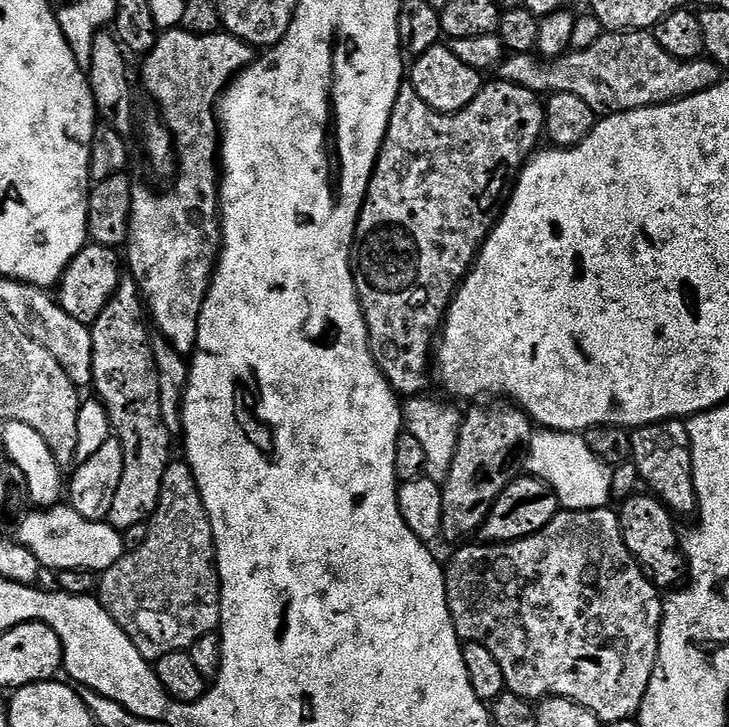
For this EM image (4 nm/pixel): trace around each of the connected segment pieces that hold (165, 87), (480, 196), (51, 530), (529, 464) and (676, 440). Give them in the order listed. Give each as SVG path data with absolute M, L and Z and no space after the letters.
M168 30L157 35L156 44L143 57L144 88L157 104L158 115L170 130L178 165L172 189L155 192L144 184L137 183L132 190L130 230L126 245L126 268L131 279L140 288L147 315L158 333L178 355L191 357L198 338L198 318L204 305L212 276L216 273L216 261L220 259L220 121L218 105L225 88L243 68L254 59L251 44L230 36L221 30L209 36L190 34L183 30Z
M499 78L493 80L493 84L485 83L481 87L478 98L474 98L474 102L470 102L470 106L466 106L461 112L449 113L435 112L433 108L426 106L426 102L422 102L422 98L418 98L411 82L401 84L398 98L394 102L394 110L390 114L390 122L380 147L380 153L376 159L376 165L372 171L370 186L364 196L364 205L360 208L360 217L356 223L356 237L352 239L352 277L356 283L356 293L360 299L362 314L368 327L368 345L372 351L374 362L380 367L380 373L388 380L392 391L404 398L419 397L423 393L420 391L427 386L428 376L424 371L428 368L428 360L430 368L430 349L441 331L448 304L455 296L460 281L472 271L472 266L476 263L476 255L479 254L481 246L484 245L484 239L492 231L492 227L496 224L502 211L502 201L509 195L521 168L532 159L537 151L536 143L545 135L545 105L542 103L541 97L517 84L511 84Z
M55 506L32 510L20 524L15 539L23 548L28 548L45 569L56 568L57 573L81 568L87 572L103 574L125 554L121 529L112 527L103 520L82 518L71 506Z
M540 430L533 435L526 453L526 472L533 480L541 480L560 499L561 509L585 512L609 507L613 469L603 464L590 450L578 432L550 432Z
M683 419L663 420L635 429L632 437L632 459L637 466L639 479L648 483L651 495L663 502L668 511L680 516L697 515L696 491L692 477L692 455L688 425Z

